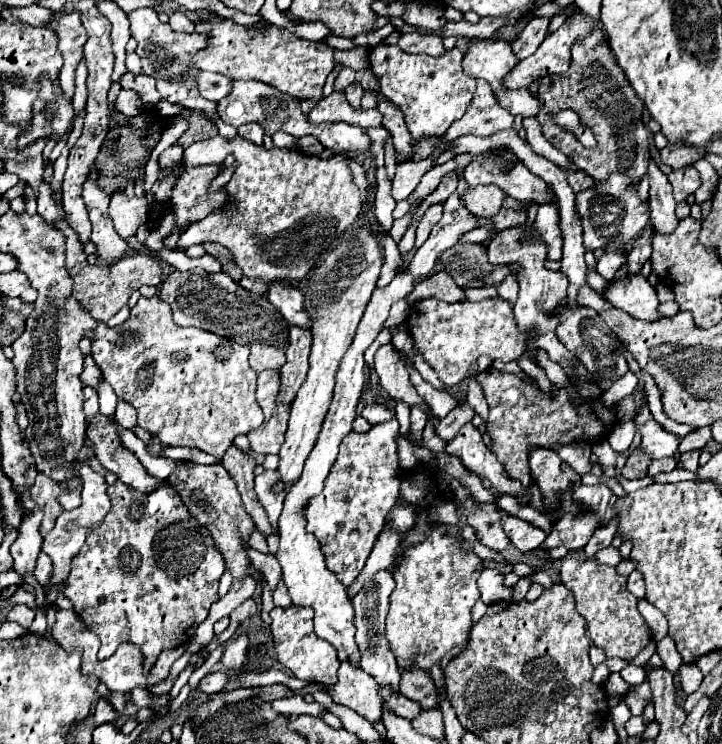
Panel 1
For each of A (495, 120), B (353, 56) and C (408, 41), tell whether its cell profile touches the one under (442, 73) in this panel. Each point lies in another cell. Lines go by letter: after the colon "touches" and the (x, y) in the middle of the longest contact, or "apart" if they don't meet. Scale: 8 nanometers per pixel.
A: touches (465, 111)
B: touches (368, 58)
C: touches (420, 53)

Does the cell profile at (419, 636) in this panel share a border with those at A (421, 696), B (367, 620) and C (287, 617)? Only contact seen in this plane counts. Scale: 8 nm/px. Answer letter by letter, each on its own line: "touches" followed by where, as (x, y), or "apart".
A: touches (416, 671)
B: touches (385, 623)
C: apart

